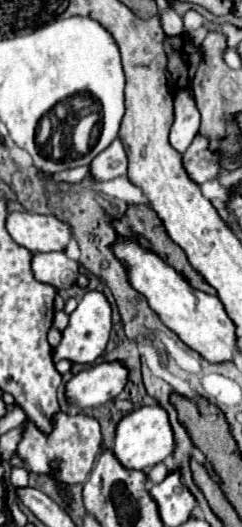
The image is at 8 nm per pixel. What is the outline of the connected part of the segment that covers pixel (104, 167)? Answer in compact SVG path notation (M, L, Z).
M115 139L105 151L101 151L89 165L89 175L97 181L109 181L127 173L127 157L123 143Z

